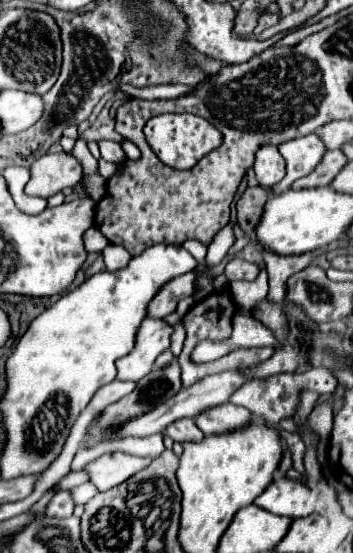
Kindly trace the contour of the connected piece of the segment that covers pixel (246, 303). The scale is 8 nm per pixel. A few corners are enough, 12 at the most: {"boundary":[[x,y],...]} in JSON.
{"boundary":[[266,270],[254,282],[232,282],[236,306],[252,306],[268,294]]}

